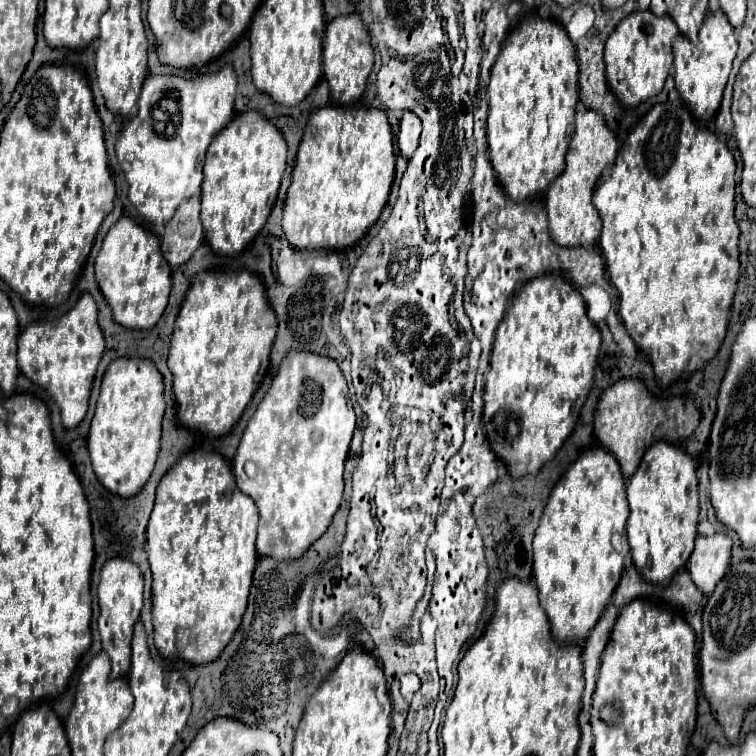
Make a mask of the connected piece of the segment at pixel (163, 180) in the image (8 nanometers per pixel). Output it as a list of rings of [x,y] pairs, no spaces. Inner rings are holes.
[[[225,64],[219,72],[207,72],[195,80],[185,80],[173,74],[167,76],[147,76],[139,96],[137,116],[127,118],[117,138],[115,152],[119,166],[125,172],[129,184],[129,200],[135,208],[151,222],[165,224],[177,210],[177,206],[191,198],[199,196],[203,182],[203,164],[205,150],[211,144],[213,136],[229,124],[233,118],[233,102],[237,90],[237,76],[231,64]],[[175,92],[179,96],[179,124],[175,126],[173,136],[159,136],[153,124],[151,110],[167,94]]]

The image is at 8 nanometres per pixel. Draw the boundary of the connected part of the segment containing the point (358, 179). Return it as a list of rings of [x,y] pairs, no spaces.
[[[327,104],[309,114],[291,186],[283,206],[283,232],[297,250],[345,250],[353,246],[377,222],[383,206],[387,204],[389,190],[395,176],[393,132],[385,112],[377,108],[363,108],[359,104]]]

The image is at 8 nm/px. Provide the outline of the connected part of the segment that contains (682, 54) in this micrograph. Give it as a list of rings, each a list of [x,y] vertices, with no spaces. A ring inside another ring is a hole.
[[[709,12],[703,20],[703,26],[699,28],[697,42],[685,38],[679,34],[673,40],[673,78],[675,86],[693,112],[695,120],[707,124],[715,112],[719,110],[719,100],[723,96],[723,88],[727,84],[731,64],[737,54],[737,40],[735,40],[735,30],[727,16],[723,12]]]

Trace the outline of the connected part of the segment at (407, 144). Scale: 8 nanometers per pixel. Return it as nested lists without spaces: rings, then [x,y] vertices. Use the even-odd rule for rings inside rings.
[[[405,110],[401,116],[399,124],[399,134],[397,134],[397,146],[403,158],[411,158],[419,146],[419,136],[421,136],[421,120],[415,116],[415,112]]]

